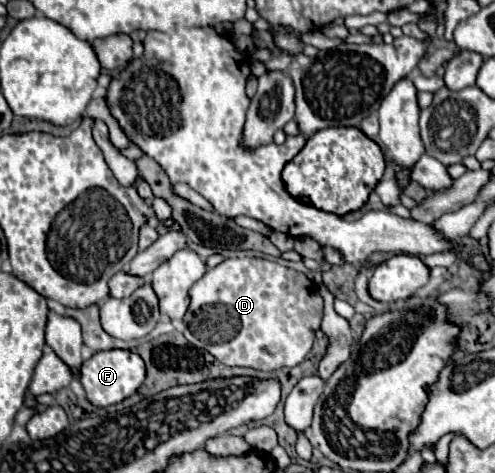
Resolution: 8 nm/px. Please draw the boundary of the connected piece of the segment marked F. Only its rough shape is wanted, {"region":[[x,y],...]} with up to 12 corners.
{"region":[[98,351],[80,367],[86,397],[120,403],[144,381],[142,357]]}

